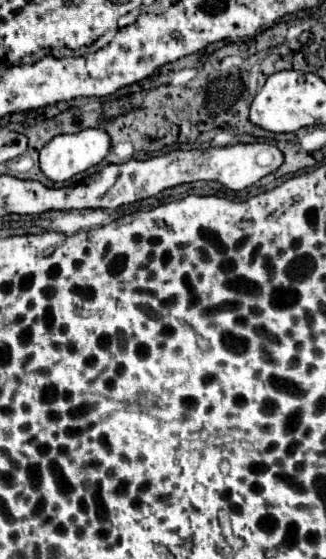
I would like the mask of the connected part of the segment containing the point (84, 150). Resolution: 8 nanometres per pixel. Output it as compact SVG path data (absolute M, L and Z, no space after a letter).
M87 128L87 130L81 130L77 134L55 136L49 144L43 146L43 150L39 154L39 162L41 162L43 174L49 180L63 182L63 180L69 180L71 176L75 176L79 172L85 172L91 166L97 166L107 156L109 150L111 150L109 134L105 130L99 130L99 128Z

